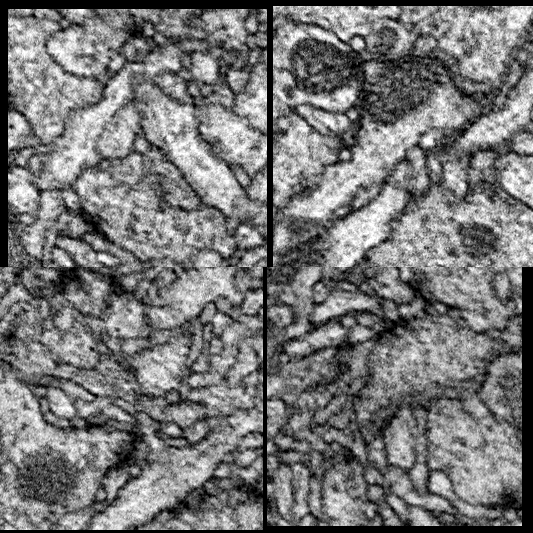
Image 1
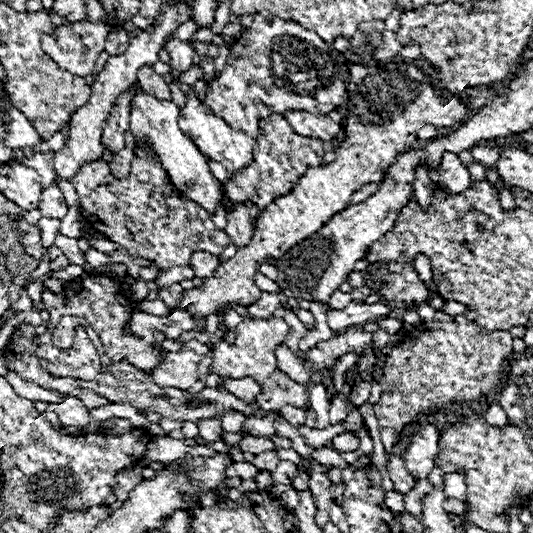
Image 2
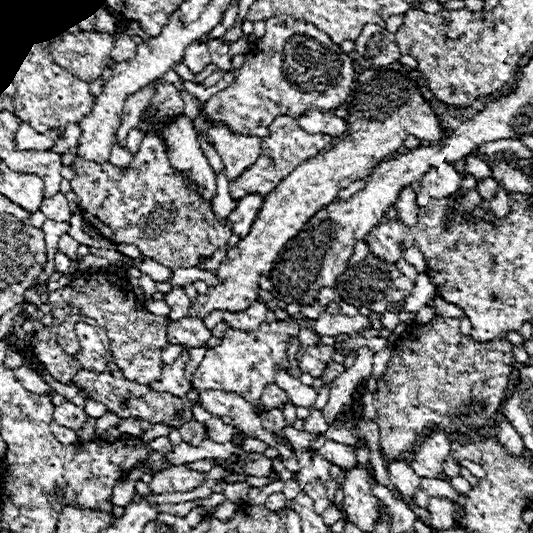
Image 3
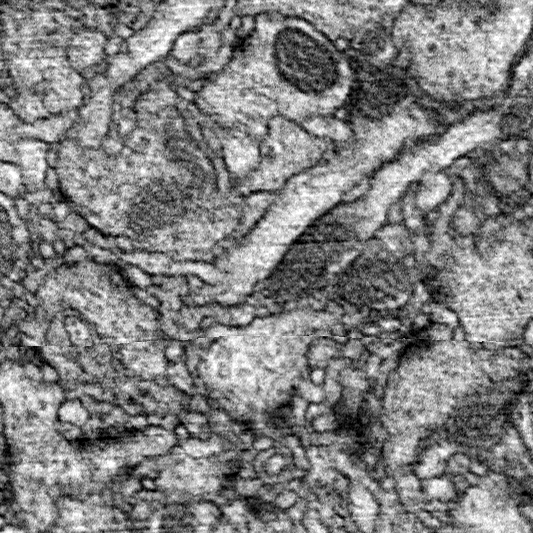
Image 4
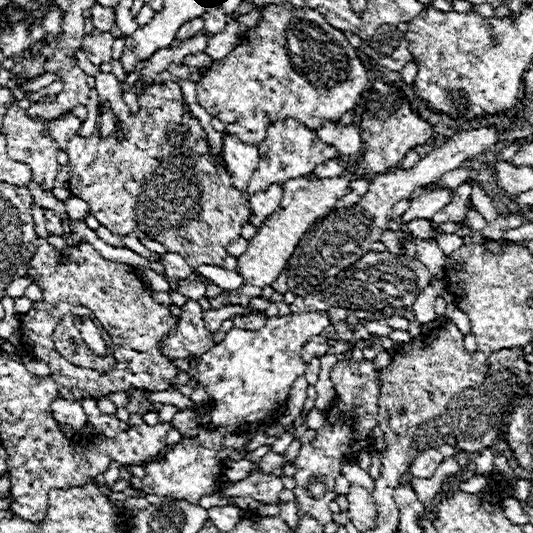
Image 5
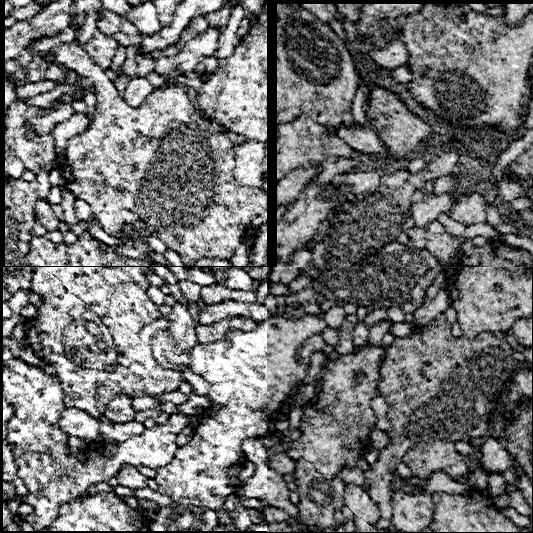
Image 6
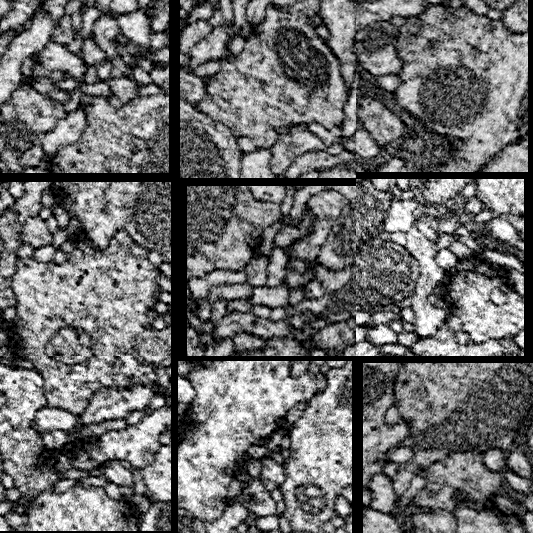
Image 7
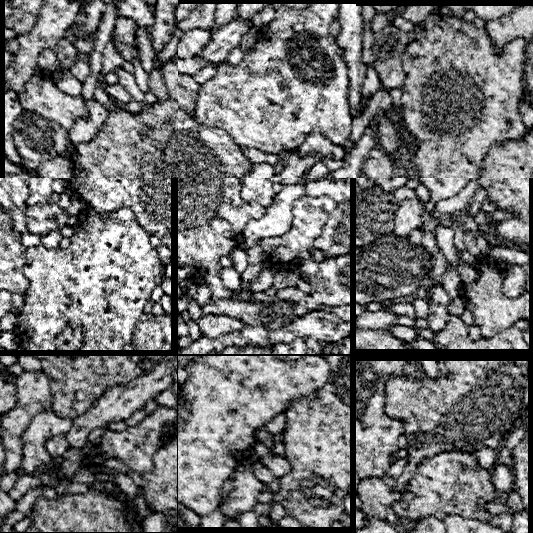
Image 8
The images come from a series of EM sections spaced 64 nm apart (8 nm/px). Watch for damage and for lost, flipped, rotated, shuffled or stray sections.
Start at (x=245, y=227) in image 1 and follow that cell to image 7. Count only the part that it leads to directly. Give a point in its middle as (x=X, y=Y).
(x=310, y=161)

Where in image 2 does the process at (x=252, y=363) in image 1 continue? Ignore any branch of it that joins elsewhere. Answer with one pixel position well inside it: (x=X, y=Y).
(x=247, y=388)

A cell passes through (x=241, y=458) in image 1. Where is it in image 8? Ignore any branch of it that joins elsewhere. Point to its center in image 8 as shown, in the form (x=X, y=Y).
(x=278, y=465)

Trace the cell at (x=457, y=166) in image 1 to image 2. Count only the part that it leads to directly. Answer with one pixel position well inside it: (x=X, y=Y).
(x=455, y=176)

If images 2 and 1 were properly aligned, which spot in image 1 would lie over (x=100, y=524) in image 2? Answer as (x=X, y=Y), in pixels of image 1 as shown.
(x=91, y=521)

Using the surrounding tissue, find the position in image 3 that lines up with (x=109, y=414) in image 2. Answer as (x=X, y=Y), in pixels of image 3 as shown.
(x=105, y=422)

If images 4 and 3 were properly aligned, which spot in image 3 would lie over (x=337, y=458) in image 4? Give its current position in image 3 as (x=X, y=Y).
(x=332, y=449)

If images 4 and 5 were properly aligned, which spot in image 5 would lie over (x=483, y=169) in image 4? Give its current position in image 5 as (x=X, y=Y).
(x=492, y=170)

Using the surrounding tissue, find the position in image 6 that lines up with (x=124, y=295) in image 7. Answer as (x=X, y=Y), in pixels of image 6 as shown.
(x=129, y=280)

